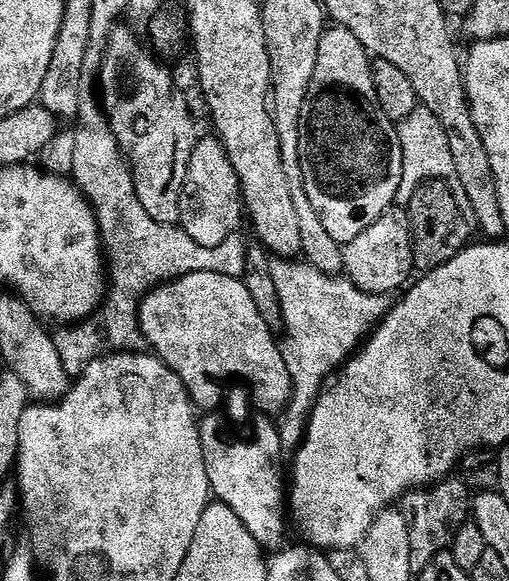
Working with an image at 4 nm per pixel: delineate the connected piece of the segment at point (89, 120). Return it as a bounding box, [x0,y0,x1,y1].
[71,89,248,309]

